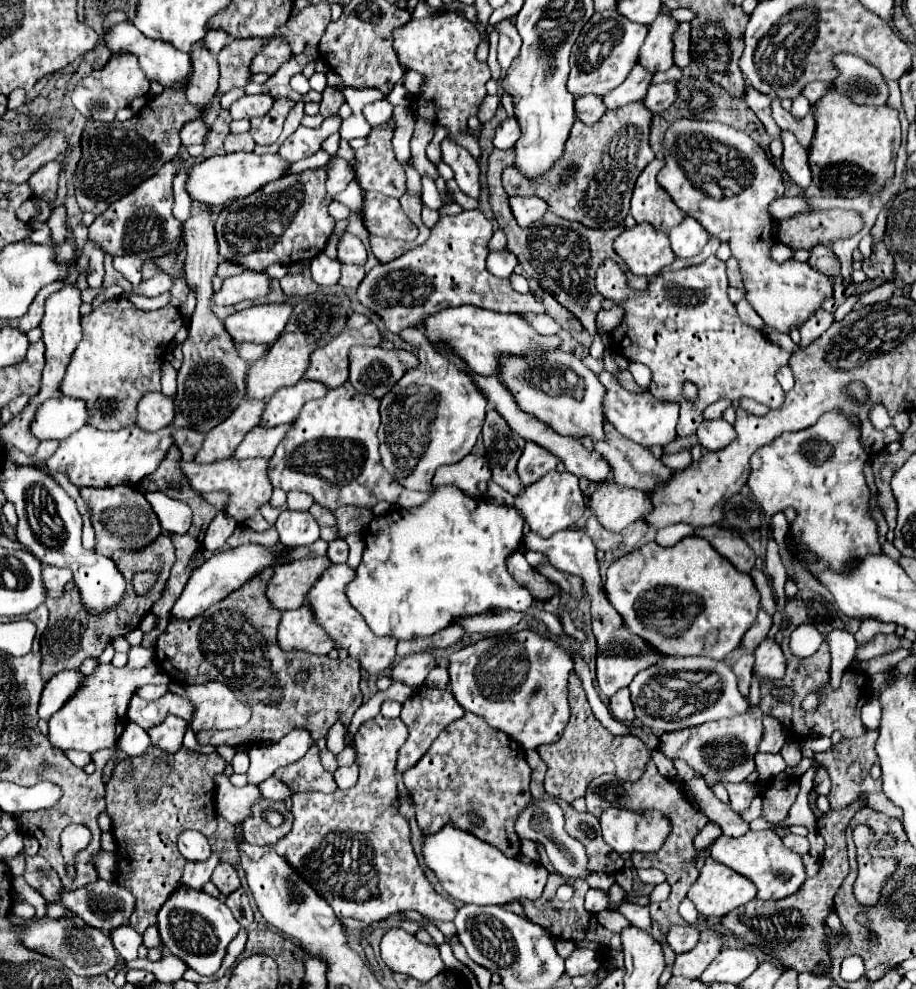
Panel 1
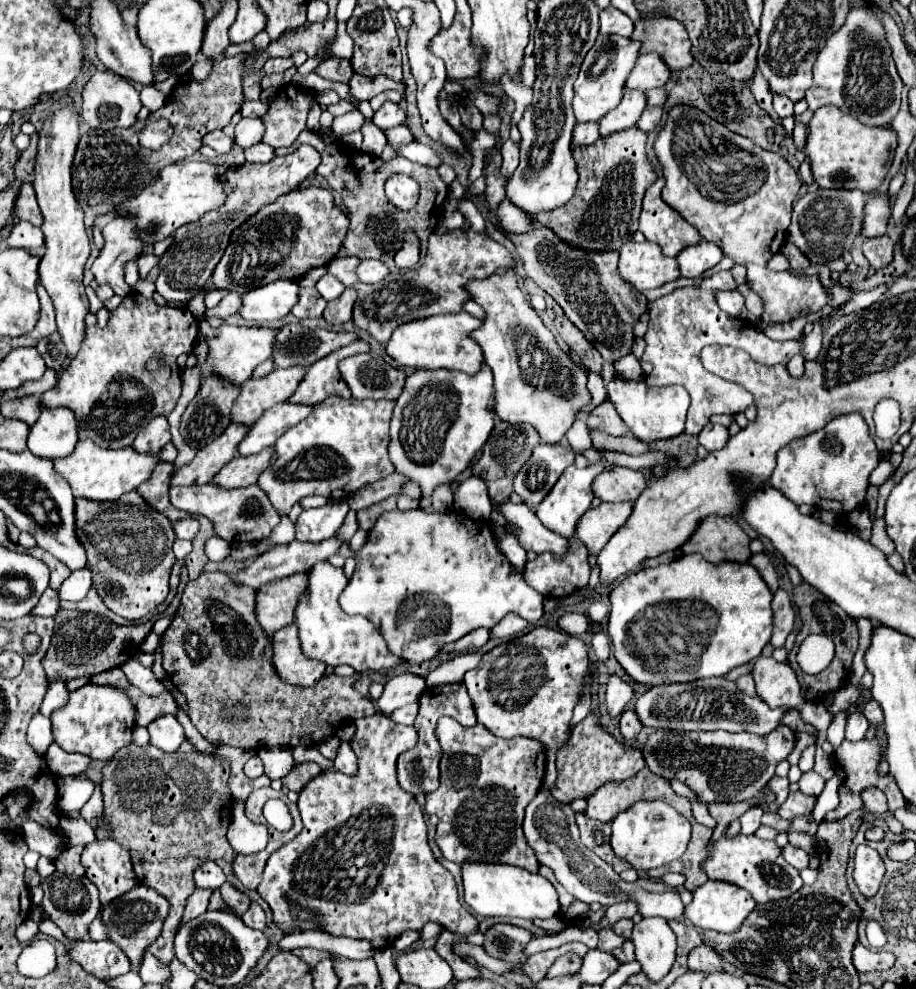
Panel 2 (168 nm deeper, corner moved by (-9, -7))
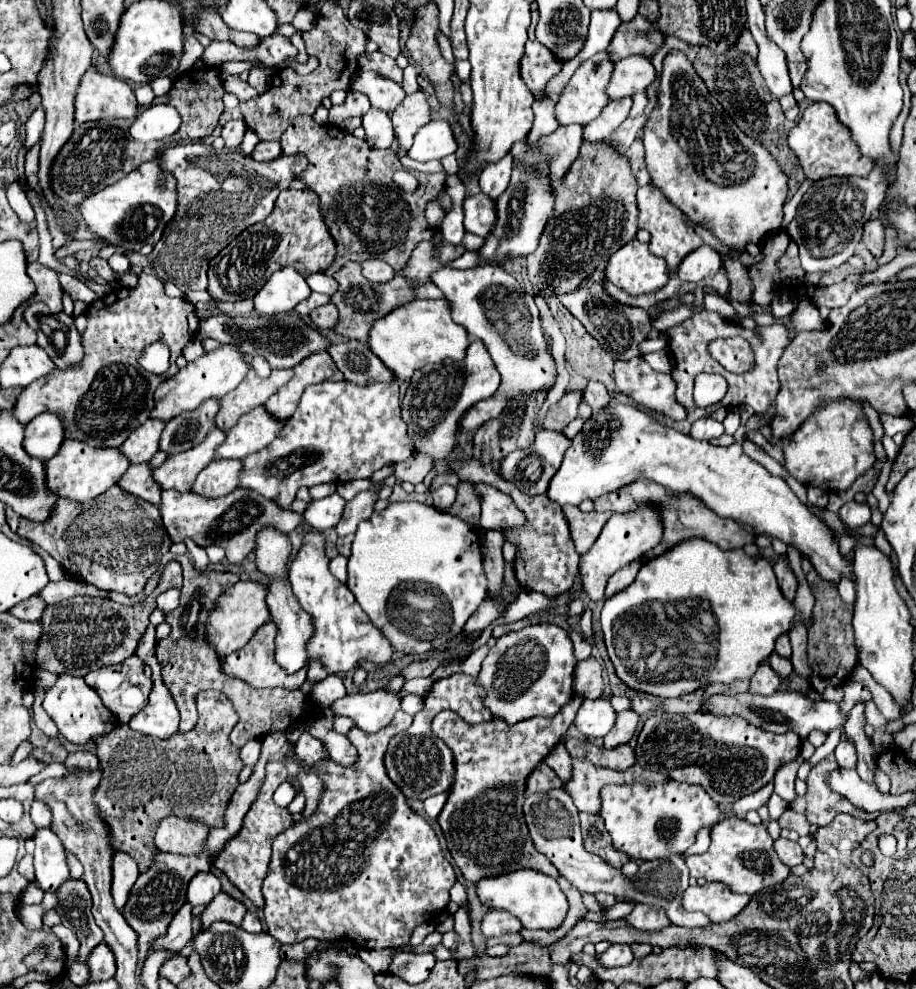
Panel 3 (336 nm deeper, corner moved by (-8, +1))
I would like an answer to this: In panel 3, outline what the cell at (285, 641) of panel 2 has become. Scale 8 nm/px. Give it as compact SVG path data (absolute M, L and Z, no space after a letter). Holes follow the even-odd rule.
M267 622L263 624L263 628L259 628L255 632L255 636L239 650L239 652L233 652L231 656L227 656L223 660L223 670L235 678L241 678L245 682L249 682L251 686L255 688L273 688L273 686L281 686L281 688L289 688L289 690L295 690L299 688L305 678L307 678L307 668L301 668L299 672L295 674L289 674L289 672L283 672L283 668L279 668L279 664L275 664L275 624Z

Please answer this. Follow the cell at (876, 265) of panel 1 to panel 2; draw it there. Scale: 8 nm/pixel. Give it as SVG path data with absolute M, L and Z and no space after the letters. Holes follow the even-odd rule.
M886 234L878 236L878 238L862 238L862 250L864 250L864 256L868 258L870 266L880 270L892 262L894 242Z

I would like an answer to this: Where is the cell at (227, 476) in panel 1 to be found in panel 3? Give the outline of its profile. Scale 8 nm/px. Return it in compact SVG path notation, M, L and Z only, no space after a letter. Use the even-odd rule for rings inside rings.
M235 488L231 494L215 498L215 500L207 500L205 496L195 496L195 492L165 490L161 494L161 516L163 516L163 526L165 526L165 530L173 542L183 542L185 538L193 538L199 546L219 544L225 548L227 560L231 564L241 564L253 552L255 536L259 534L259 530L271 526L271 528L279 528L279 532L291 532L303 520L301 514L293 516L291 510L281 510L275 502L267 500L265 496L259 496L257 492L247 492L247 488Z

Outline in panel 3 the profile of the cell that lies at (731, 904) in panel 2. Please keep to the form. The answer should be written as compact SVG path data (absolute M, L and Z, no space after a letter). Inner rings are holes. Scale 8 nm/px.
M707 882L703 886L689 886L683 892L683 908L699 910L711 922L727 922L735 918L751 900L747 894L735 894L721 882Z

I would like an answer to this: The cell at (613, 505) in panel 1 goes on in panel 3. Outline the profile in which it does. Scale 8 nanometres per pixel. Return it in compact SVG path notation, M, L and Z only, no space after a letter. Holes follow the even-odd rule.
M563 506L563 512L569 520L575 548L579 554L585 554L601 534L603 524L611 518L613 512L583 512L577 506Z

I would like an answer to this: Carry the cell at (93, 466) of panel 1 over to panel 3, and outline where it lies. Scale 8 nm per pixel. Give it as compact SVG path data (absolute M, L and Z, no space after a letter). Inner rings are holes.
M65 440L61 450L51 460L47 460L45 466L47 466L47 486L55 494L67 496L77 502L87 502L103 494L111 486L115 486L119 478L123 478L131 462L127 460L127 456L123 456L123 452L119 452L119 448L93 448L81 440Z

